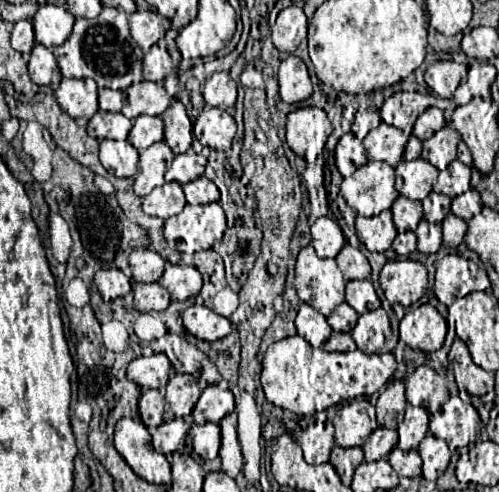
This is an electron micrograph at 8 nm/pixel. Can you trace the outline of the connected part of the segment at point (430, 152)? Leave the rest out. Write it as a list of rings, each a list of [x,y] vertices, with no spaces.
[[[447,123],[431,139],[423,141],[421,157],[427,159],[437,169],[445,169],[451,161],[457,159],[457,145],[459,145],[459,141],[461,141],[461,135]]]

